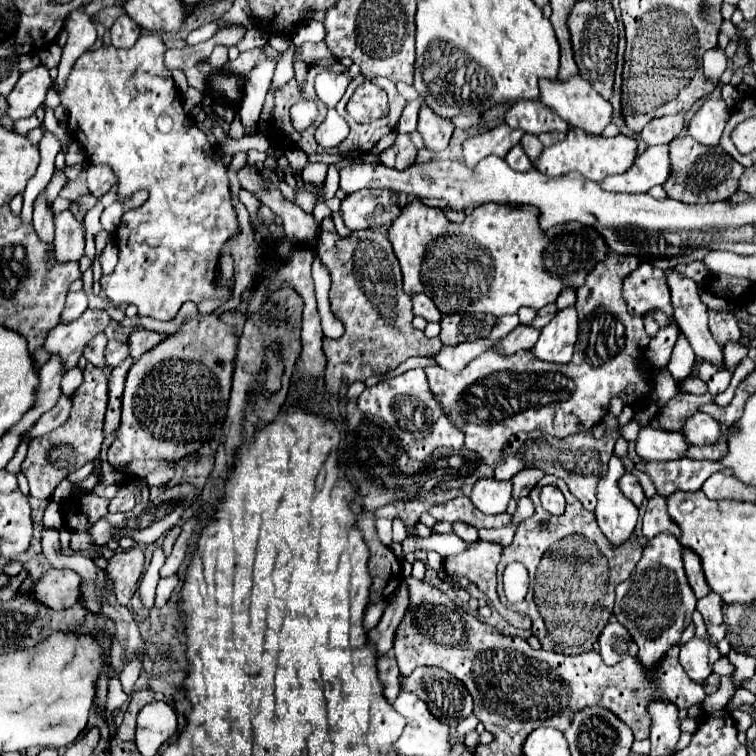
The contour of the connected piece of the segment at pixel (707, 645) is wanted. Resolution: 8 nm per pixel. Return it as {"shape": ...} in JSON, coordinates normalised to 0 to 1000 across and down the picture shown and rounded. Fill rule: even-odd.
{"shape":[[[917,844],[909,852],[901,852],[898,862],[898,878],[909,889],[909,894],[919,905],[930,905],[933,897],[943,889],[943,878],[951,873],[951,860],[938,847]]]}

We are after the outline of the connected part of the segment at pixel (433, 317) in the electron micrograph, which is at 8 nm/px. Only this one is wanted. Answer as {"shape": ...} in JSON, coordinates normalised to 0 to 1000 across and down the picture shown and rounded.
{"shape":[[[562,389],[546,392],[546,413],[552,418],[560,418],[565,426],[581,426],[583,423],[583,413],[573,402],[573,397],[567,392],[562,392]]]}

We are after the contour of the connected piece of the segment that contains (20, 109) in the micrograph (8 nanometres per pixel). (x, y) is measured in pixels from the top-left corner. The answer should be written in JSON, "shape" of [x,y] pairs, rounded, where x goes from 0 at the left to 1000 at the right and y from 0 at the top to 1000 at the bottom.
{"shape":[[[54,85],[46,87],[38,95],[30,95],[25,108],[20,111],[17,122],[7,130],[9,135],[9,153],[15,159],[28,159],[38,156],[57,135],[62,116],[70,106],[65,103],[65,93],[57,90]]]}

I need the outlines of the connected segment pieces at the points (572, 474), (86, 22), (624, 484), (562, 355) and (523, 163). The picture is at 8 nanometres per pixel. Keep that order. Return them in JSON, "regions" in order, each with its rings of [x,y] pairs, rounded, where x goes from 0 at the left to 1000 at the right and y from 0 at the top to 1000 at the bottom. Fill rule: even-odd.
{"regions":[[[[803,548],[798,556],[803,556],[803,577],[795,582],[782,582],[771,577],[737,582],[734,577],[716,574],[710,569],[705,571],[684,571],[673,579],[673,587],[665,590],[665,611],[655,616],[655,630],[660,635],[676,635],[689,619],[716,619],[721,627],[731,627],[737,632],[745,632],[755,648],[755,653],[779,675],[787,675],[790,659],[787,646],[790,638],[800,630],[806,606],[811,603],[811,590],[819,579],[816,571],[816,553]]],[[[110,11],[97,13],[91,19],[86,34],[91,40],[91,53],[89,53],[89,61],[83,63],[83,77],[81,77],[81,85],[78,85],[78,101],[73,106],[78,119],[83,116],[83,108],[91,101],[99,79],[128,53],[126,34],[120,32],[120,24],[110,16]]],[[[827,624],[827,627],[819,632],[816,643],[819,643],[819,648],[821,648],[840,669],[848,669],[848,664],[853,661],[853,651],[851,651],[845,635],[840,632],[840,627]]],[[[758,405],[745,407],[734,421],[716,434],[710,455],[702,460],[705,471],[726,481],[750,481],[758,471],[758,458],[763,450],[763,413]]],[[[687,190],[673,198],[673,204],[668,206],[668,214],[684,228],[697,228],[697,222],[702,220],[702,212],[694,206],[694,201],[692,201],[692,196]]]]}

